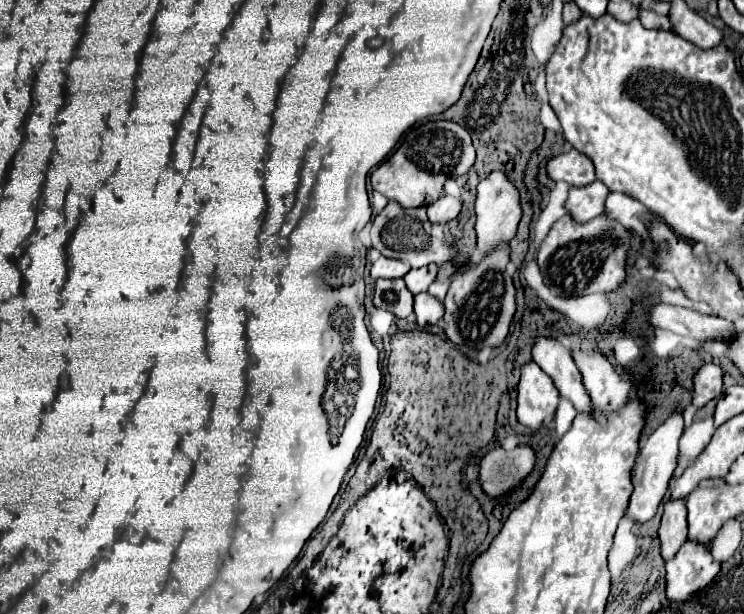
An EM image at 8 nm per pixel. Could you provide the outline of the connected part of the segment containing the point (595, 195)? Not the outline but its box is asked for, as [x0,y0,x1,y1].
[566,180,610,222]

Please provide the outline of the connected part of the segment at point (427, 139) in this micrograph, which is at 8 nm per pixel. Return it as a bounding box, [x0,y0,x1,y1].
[370,120,476,208]

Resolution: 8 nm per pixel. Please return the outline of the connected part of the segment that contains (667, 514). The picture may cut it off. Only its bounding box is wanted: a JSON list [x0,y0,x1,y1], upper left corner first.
[658,500,688,560]

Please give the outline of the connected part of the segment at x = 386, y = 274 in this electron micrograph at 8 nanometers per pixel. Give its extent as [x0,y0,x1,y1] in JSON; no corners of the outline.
[370,256,410,278]

